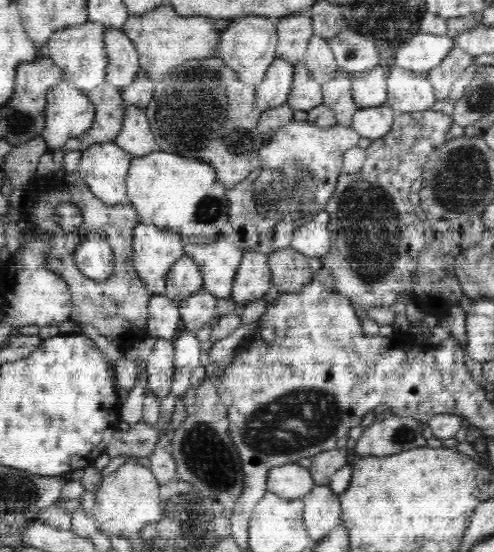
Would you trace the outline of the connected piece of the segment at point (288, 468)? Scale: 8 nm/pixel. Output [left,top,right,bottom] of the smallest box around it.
[267,462,315,499]

